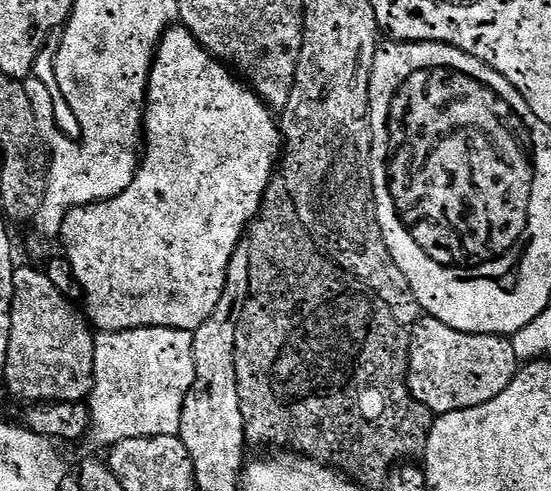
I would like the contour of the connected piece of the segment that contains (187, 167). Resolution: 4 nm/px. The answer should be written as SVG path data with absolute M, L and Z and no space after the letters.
M176 24L168 29L160 38L160 45L156 48L156 56L152 60L152 71L148 77L148 97L142 127L142 161L140 169L136 172L136 178L130 184L130 188L126 188L126 192L118 196L105 202L79 206L76 210L70 211L62 224L58 235L59 241L64 241L62 254L70 260L70 268L74 268L74 276L80 285L82 299L84 298L83 309L86 311L89 323L97 331L117 334L123 330L141 330L147 326L161 326L195 332L202 324L206 324L206 320L210 320L222 296L230 256L245 237L248 223L256 217L260 200L268 191L268 183L273 181L272 169L275 166L277 169L278 155L282 150L282 135L273 117L267 114L265 107L257 101L249 89L243 85L238 86L223 69L225 70L225 67L208 51L200 47L195 36L183 24Z

